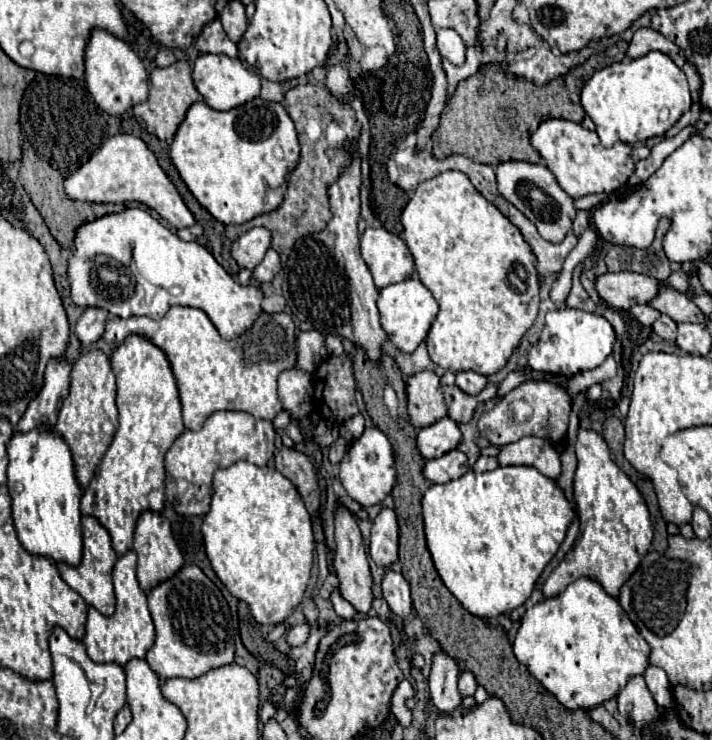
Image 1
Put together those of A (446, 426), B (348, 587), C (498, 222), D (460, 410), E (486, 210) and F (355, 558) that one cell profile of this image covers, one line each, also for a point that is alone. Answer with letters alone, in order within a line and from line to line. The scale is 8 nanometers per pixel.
A
B F
C E
D

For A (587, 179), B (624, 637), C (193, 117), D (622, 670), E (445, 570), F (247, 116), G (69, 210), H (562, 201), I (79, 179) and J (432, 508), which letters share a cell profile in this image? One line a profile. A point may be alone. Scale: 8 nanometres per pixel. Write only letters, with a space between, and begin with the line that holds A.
A
B D
C F
E J
G
H
I

